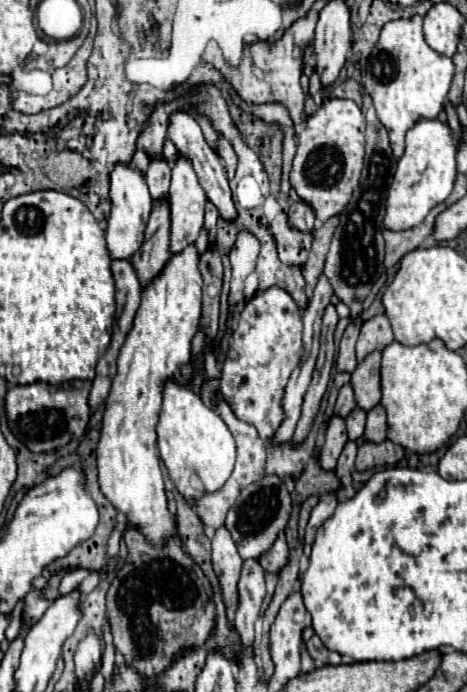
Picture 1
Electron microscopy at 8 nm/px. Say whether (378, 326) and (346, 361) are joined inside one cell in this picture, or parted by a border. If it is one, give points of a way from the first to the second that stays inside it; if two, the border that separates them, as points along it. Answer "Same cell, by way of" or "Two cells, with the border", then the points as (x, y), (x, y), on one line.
Two cells, with the border (357, 363), (355, 355), (355, 345), (361, 328), (360, 324)

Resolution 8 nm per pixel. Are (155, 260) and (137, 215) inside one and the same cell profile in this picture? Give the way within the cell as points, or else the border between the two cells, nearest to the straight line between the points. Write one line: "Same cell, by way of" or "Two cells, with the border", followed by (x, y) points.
Two cells, with the border (130, 260), (144, 243), (146, 226), (153, 210), (153, 203)

